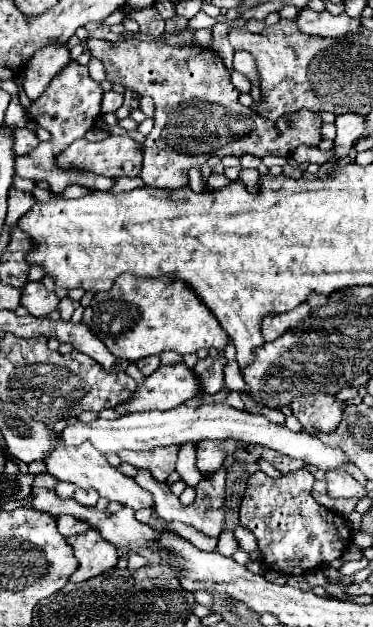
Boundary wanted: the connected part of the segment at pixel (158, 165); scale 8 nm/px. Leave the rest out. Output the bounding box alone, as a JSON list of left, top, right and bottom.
[87,40,321,188]

